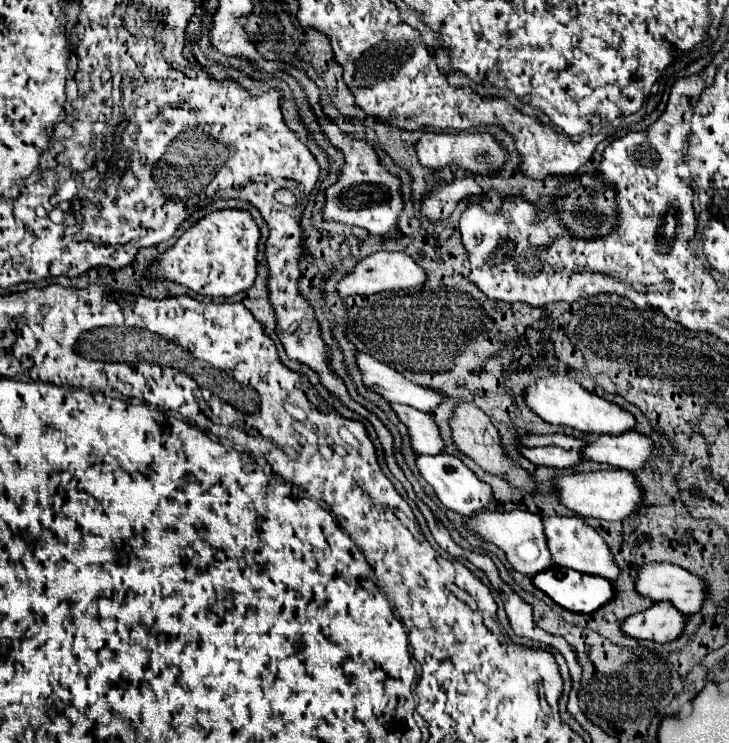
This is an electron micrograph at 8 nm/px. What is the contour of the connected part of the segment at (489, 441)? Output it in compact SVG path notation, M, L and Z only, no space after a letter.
M459 402L457 408L455 408L455 412L453 412L453 416L449 418L449 426L451 426L451 436L453 436L455 448L459 452L463 452L465 456L473 458L483 470L487 470L491 474L497 474L497 476L505 476L517 488L529 490L533 486L531 476L523 468L515 466L509 456L505 456L505 452L501 448L501 442L499 442L499 434L495 430L495 426L491 424L489 416L481 408L477 408L471 402Z

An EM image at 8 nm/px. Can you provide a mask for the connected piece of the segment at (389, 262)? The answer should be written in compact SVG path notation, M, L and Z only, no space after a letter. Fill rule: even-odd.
M375 252L367 258L361 258L355 268L339 280L337 284L337 294L341 298L347 298L347 296L353 296L353 294L377 294L377 292L383 292L383 290L393 290L393 288L401 288L401 290L407 290L407 288L415 288L419 284L425 282L425 272L421 266L417 266L413 262L411 256L407 256L405 252Z

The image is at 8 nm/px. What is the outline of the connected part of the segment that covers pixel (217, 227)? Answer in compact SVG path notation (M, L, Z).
M215 210L193 224L143 272L145 280L183 284L197 294L233 296L255 282L259 228L247 210Z

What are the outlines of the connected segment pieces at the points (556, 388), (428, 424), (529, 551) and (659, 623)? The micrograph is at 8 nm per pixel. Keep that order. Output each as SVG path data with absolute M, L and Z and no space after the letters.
M549 374L549 376L537 378L525 388L525 400L531 412L535 412L547 424L569 426L585 434L621 434L625 430L635 428L635 418L629 412L621 410L617 404L593 392L587 392L581 384L577 384L565 374Z
M391 404L391 408L399 416L399 420L407 426L411 448L415 450L415 454L431 454L431 456L441 454L443 440L439 436L439 428L435 426L429 414L419 412L405 404Z
M483 508L475 512L475 516L465 516L467 528L479 536L483 542L491 542L499 550L505 552L505 558L511 566L511 570L533 576L537 572L543 572L551 568L551 554L547 552L545 534L543 534L543 520L537 514L525 512L525 510L511 510L511 512L497 512Z
M653 604L645 612L631 614L621 624L621 632L635 640L653 640L653 642L671 642L679 638L685 628L687 618L671 608L671 604Z

